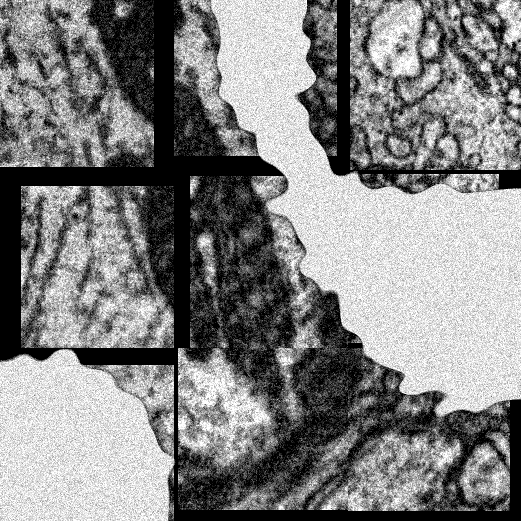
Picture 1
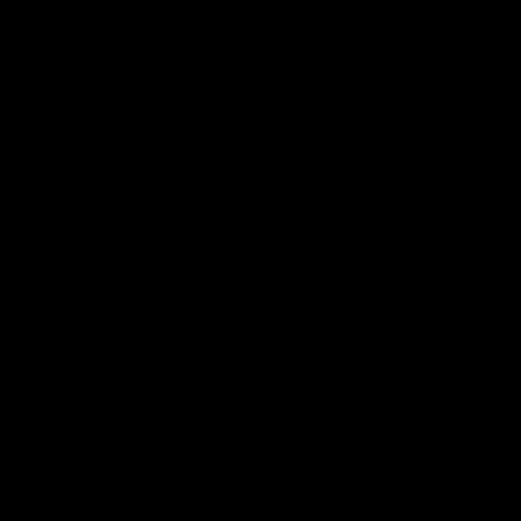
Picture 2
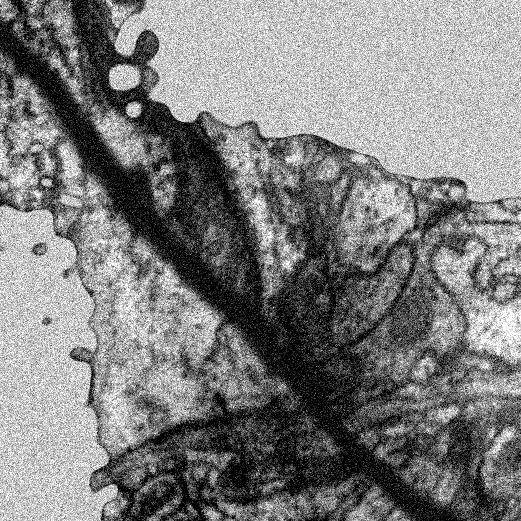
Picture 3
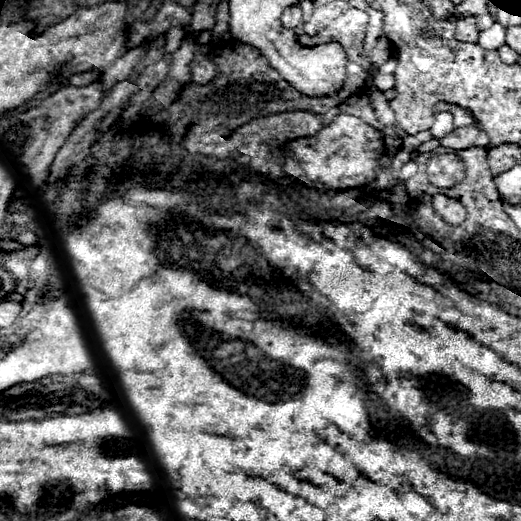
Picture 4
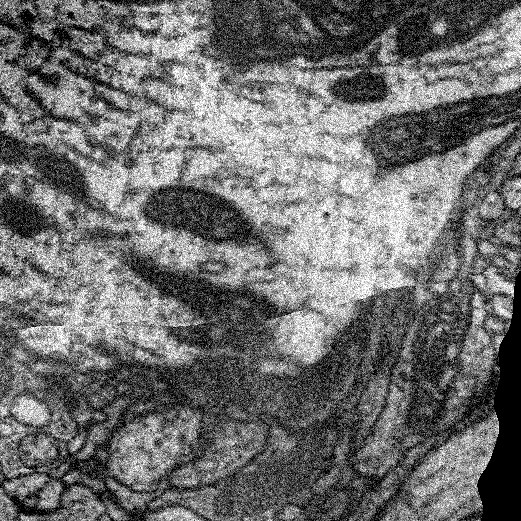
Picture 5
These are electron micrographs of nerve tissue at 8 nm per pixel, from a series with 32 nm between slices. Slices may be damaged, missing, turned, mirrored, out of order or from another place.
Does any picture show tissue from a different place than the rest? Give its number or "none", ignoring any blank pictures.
none

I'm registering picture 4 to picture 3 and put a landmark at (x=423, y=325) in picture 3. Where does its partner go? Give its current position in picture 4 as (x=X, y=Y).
(x=245, y=84)

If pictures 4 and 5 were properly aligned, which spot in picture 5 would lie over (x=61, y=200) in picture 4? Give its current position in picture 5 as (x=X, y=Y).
(x=370, y=361)

